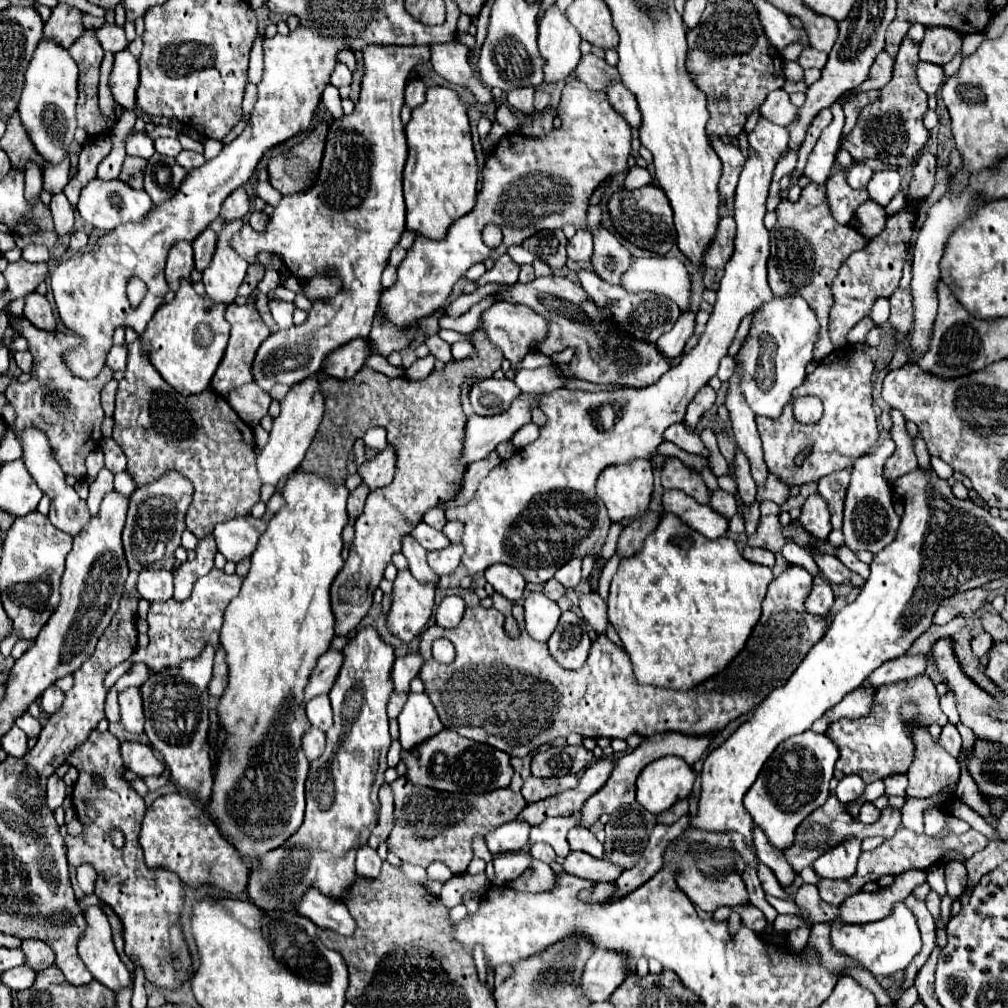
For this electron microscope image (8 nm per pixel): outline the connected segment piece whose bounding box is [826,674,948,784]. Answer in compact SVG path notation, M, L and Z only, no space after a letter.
M914 676L908 680L900 680L888 686L880 686L874 694L874 704L868 716L858 720L836 720L826 730L826 736L836 744L840 750L840 758L836 762L834 776L840 780L848 774L860 776L866 784L874 780L884 780L892 774L906 774L914 760L914 742L910 738L910 726L902 718L902 704L912 702L918 706L918 724L920 726L946 726L948 718L938 706L938 694L934 688L934 682L926 676Z

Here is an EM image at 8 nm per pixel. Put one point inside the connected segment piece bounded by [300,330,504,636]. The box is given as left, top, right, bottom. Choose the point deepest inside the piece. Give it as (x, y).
(424, 420)

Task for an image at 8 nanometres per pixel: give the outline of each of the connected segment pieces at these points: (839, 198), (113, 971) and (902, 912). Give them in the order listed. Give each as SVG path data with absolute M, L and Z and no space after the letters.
M846 150L838 152L838 166L840 170L830 176L830 182L826 182L826 198L828 198L828 206L832 216L840 222L840 224L848 224L854 216L854 210L868 200L866 190L856 190L848 184L846 176L850 166L854 164L852 156Z
M88 906L84 914L88 928L78 942L78 954L82 962L92 972L94 980L104 984L112 992L132 988L134 978L114 950L108 916L98 906Z
M896 902L894 910L878 922L870 922L862 926L846 926L834 920L830 936L836 950L856 958L872 974L882 974L882 976L890 976L898 970L904 970L912 962L912 958L922 950L918 918L904 902Z

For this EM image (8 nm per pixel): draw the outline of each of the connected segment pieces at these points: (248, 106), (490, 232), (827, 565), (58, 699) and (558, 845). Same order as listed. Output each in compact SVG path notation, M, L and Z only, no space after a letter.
M248 84L248 86L246 86L246 92L244 92L244 104L242 104L244 114L246 114L246 120L248 120L250 112L252 112L254 102L256 102L256 86L254 86L254 84Z
M488 224L488 226L482 230L482 238L484 238L484 244L486 244L488 248L496 248L496 246L500 246L500 242L502 242L502 232L500 232L500 228L498 228L496 224Z
M814 552L814 562L818 564L820 574L826 576L832 584L840 584L840 582L846 580L846 578L850 578L854 586L862 586L862 584L864 584L864 580L862 580L858 574L850 572L850 570L848 570L836 556L832 556L832 554L818 554L818 552Z
M50 686L42 696L40 696L40 706L44 708L44 712L48 714L54 714L54 710L58 710L58 706L62 706L62 690L58 686Z
M568 816L568 818L548 818L542 824L534 826L530 830L530 844L536 842L546 842L554 848L554 852L564 858L570 852L570 846L566 842L566 834L570 828L578 824L578 818Z

